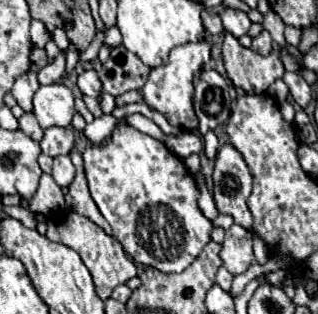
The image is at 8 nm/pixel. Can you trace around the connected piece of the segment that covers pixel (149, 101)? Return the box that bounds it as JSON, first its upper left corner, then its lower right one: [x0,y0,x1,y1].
[139,41,211,131]

